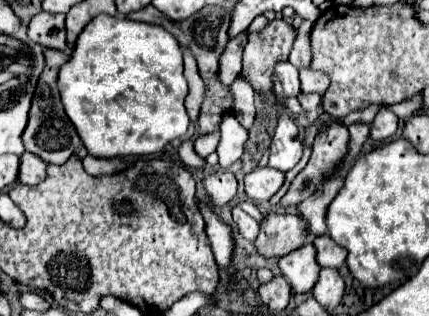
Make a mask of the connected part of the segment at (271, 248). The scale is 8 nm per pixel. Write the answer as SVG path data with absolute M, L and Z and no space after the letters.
M267 214L255 246L261 256L285 256L305 244L309 232L299 214Z

